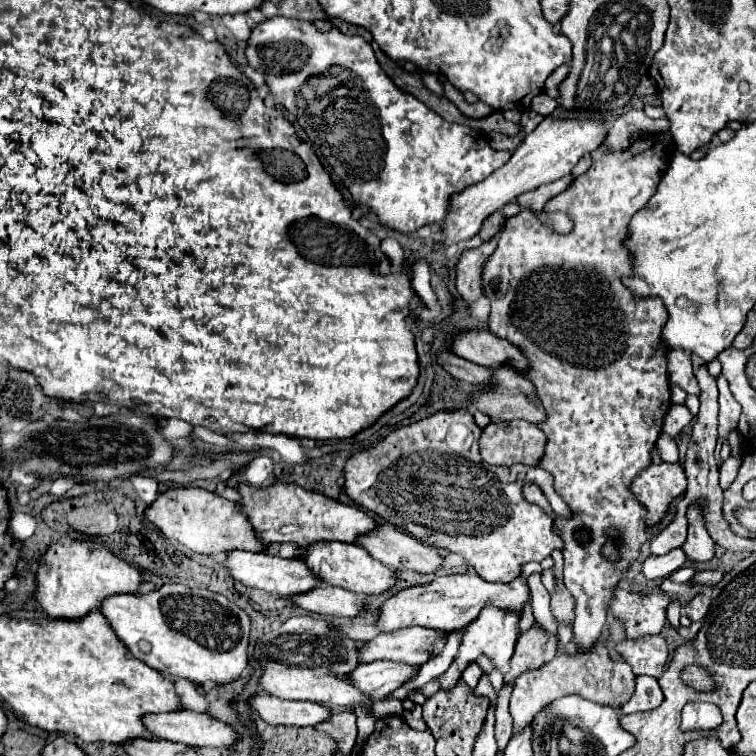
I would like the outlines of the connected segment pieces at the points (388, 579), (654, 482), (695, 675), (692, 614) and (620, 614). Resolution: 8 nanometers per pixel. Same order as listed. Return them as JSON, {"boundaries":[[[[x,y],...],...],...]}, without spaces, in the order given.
{"boundaries":[[[[325,541],[325,543],[317,543],[313,547],[303,549],[305,551],[305,563],[311,567],[311,571],[317,577],[323,577],[325,585],[335,585],[359,595],[381,595],[389,589],[395,587],[397,583],[397,575],[395,571],[391,571],[387,565],[383,565],[381,561],[373,559],[363,547],[359,545],[345,545],[339,541]]],[[[661,463],[649,465],[641,471],[631,485],[633,497],[645,505],[645,527],[653,527],[663,521],[669,511],[669,505],[683,495],[687,489],[687,477],[679,463]]],[[[700,664],[685,667],[683,673],[681,673],[681,679],[687,681],[689,687],[693,687],[693,689],[697,689],[698,691],[708,692],[715,688],[709,671]]],[[[697,595],[687,605],[683,605],[683,615],[687,615],[691,621],[699,621],[707,615],[711,605],[711,595]]],[[[615,587],[613,601],[609,601],[607,613],[623,621],[625,635],[629,639],[643,635],[657,635],[665,625],[667,607],[673,599],[677,597],[665,591],[633,593]]]]}

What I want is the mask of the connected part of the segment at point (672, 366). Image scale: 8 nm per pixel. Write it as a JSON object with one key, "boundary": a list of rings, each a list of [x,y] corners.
{"boundary":[[[685,349],[669,351],[669,379],[689,395],[699,395],[699,385],[693,373],[691,357],[685,353]]]}

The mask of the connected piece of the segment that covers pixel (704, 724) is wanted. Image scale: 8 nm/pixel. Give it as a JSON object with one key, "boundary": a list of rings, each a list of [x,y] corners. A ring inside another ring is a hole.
{"boundary":[[[689,702],[683,707],[680,728],[683,731],[714,729],[722,720],[720,709],[715,704]]]}

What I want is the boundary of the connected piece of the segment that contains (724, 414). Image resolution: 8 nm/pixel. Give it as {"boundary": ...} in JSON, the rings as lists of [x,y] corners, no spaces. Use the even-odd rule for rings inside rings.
{"boundary":[[[723,375],[717,379],[717,387],[719,387],[719,437],[727,439],[727,435],[733,429],[737,429],[741,405],[733,399]]]}

